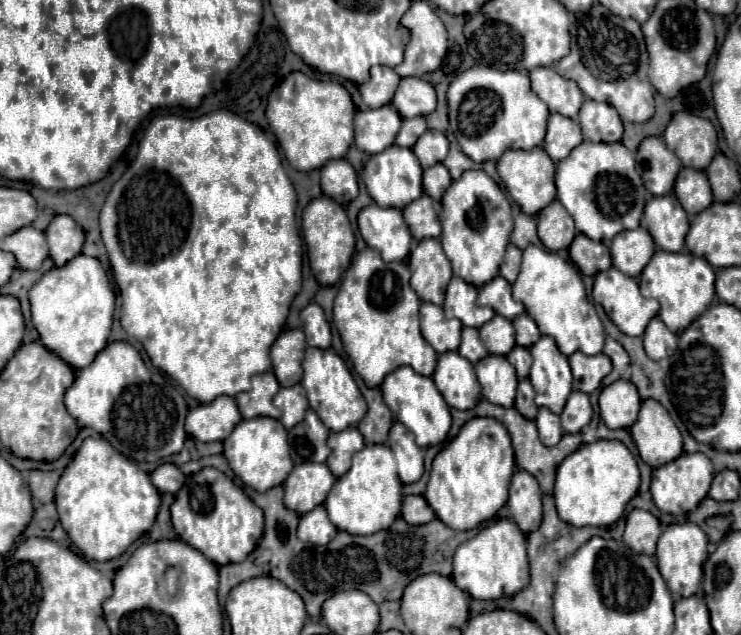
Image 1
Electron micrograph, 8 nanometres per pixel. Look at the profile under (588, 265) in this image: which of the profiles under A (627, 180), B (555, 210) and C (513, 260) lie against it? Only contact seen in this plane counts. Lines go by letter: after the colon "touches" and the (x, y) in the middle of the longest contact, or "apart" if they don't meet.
A: touches (592, 239)
B: touches (572, 240)
C: apart

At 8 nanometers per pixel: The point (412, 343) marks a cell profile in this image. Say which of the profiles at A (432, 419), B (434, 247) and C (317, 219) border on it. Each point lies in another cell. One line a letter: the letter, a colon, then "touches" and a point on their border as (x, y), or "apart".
A: touches (401, 366)
B: touches (410, 283)
C: touches (347, 267)

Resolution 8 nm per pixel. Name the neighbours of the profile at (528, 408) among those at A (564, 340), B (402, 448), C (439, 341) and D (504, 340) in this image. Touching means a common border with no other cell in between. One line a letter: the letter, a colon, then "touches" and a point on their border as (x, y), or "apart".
A: apart
B: apart
C: apart
D: apart

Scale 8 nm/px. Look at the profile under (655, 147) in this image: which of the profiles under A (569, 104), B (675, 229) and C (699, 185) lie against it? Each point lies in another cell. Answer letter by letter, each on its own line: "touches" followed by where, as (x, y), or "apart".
A: apart
B: touches (661, 196)
C: touches (675, 178)

